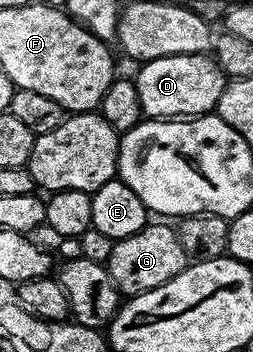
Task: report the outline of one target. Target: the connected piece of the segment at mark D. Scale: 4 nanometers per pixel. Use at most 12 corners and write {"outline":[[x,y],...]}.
{"outline":[[172,54],[134,77],[148,119],[215,110],[226,78],[211,56]]}

